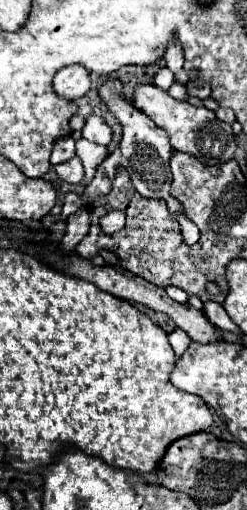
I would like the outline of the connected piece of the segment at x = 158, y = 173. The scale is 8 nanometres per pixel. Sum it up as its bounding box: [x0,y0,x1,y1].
[83,80,200,245]

